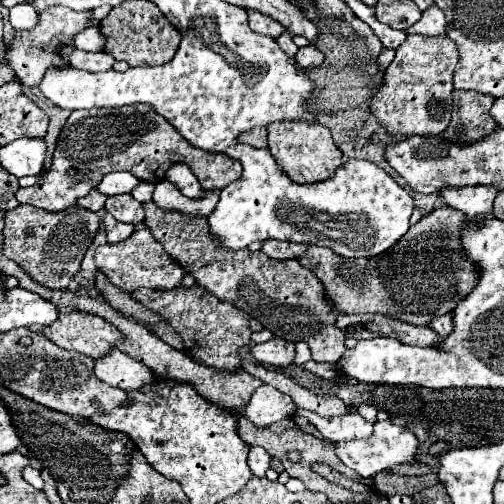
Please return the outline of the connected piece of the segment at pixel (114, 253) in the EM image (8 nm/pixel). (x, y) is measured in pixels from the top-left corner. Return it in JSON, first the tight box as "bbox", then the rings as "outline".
{"bbox":[96,225,186,293],"outline":[[[144,225],[140,229],[136,229],[132,233],[132,237],[128,237],[122,243],[116,245],[102,245],[96,249],[96,263],[98,269],[122,291],[132,293],[140,287],[150,287],[150,289],[174,289],[180,285],[182,277],[186,275],[186,271],[164,251],[162,243],[158,243],[150,229]]]}

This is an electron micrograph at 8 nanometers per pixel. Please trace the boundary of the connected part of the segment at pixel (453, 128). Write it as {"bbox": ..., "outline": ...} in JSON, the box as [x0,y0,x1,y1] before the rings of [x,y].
{"bbox":[444,89,496,143],"outline":[[[454,89],[452,99],[452,121],[444,131],[444,139],[454,143],[472,143],[496,129],[496,121],[490,117],[490,107],[494,103],[492,95]]]}

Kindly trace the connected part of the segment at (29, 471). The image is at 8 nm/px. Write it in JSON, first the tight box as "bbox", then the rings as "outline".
{"bbox":[22,465,44,489],"outline":[[[30,465],[26,466],[26,469],[22,471],[22,477],[24,477],[32,487],[36,487],[36,489],[42,489],[42,487],[44,487],[44,481],[42,481],[42,477],[40,477],[40,471],[36,471],[36,469]]]}

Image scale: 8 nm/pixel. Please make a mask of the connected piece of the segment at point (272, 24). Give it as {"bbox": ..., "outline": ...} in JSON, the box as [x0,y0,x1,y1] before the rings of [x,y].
{"bbox":[246,9,284,37],"outline":[[[246,9],[246,13],[248,13],[248,21],[250,21],[252,31],[256,31],[260,35],[278,37],[284,31],[284,27],[278,21],[274,21],[272,17],[268,17],[268,15],[262,15],[262,13],[252,11],[252,9]]]}

